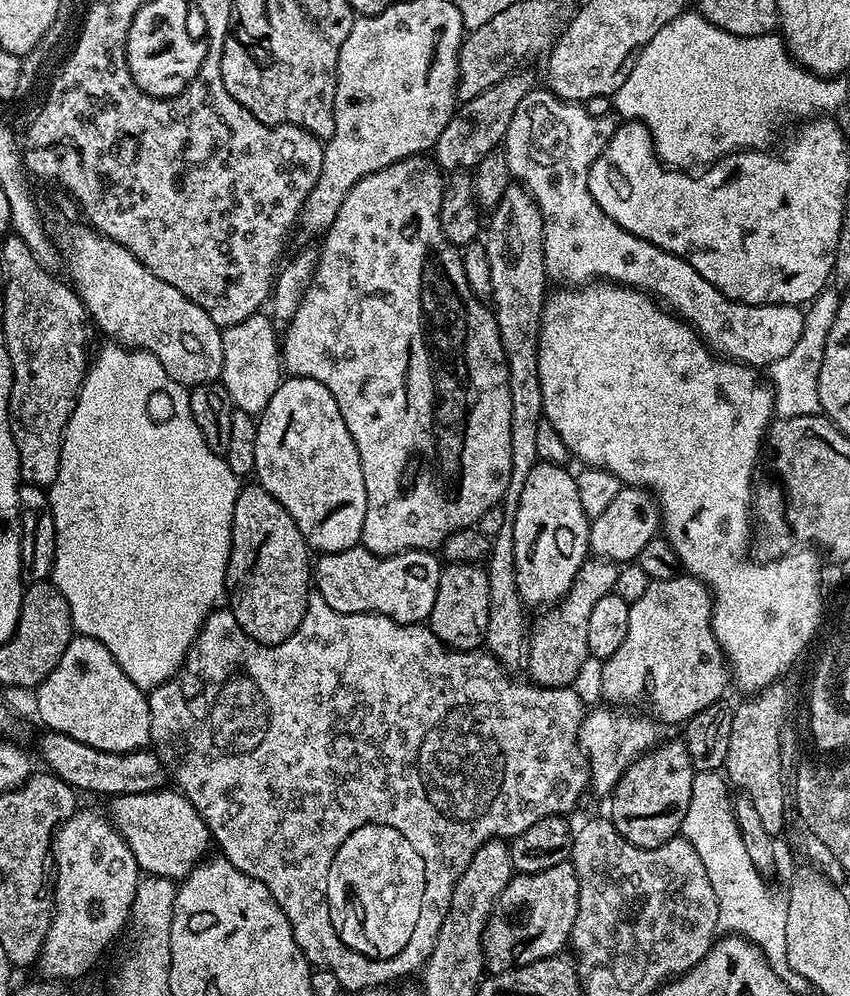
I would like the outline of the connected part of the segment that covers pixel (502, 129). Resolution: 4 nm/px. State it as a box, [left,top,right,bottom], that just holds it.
[434,75,530,173]

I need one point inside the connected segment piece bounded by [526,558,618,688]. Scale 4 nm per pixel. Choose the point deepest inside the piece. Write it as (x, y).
(557, 648)

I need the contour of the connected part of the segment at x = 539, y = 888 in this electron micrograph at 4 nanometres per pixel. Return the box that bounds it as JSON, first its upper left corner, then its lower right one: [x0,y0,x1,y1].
[484,862,578,973]

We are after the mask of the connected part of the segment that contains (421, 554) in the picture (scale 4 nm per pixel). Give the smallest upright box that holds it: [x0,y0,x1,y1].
[314,546,441,624]

